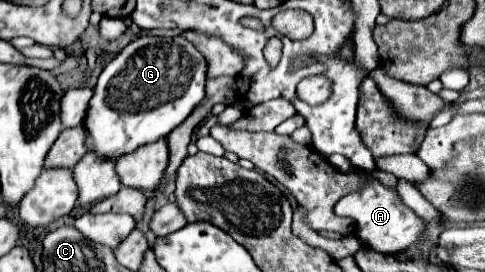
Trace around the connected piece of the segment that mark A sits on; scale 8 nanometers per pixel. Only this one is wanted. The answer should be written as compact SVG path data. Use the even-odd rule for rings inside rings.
M370 173L365 185L360 191L354 191L346 197L342 197L336 203L336 215L354 219L356 234L361 245L386 255L396 255L406 251L414 241L418 241L424 221L414 211L410 211L406 205L402 205L396 191L386 189L382 183L376 180Z

